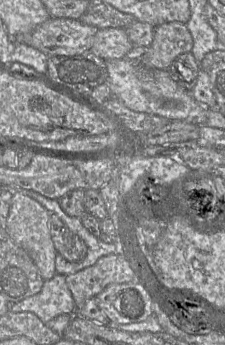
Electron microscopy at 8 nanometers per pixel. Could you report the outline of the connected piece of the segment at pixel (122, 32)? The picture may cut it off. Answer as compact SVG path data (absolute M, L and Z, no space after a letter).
M99 29L93 38L90 52L104 60L125 58L126 54L133 48L125 29Z

